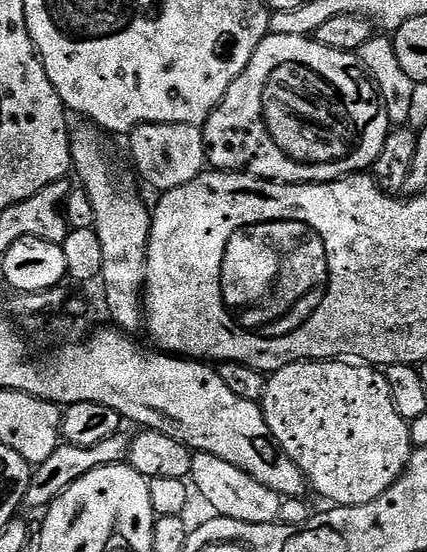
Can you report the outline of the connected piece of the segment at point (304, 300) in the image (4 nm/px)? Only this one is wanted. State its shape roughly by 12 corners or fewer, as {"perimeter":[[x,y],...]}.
{"perimeter":[[307,224],[228,240],[224,303],[282,337],[317,309],[326,249]]}

